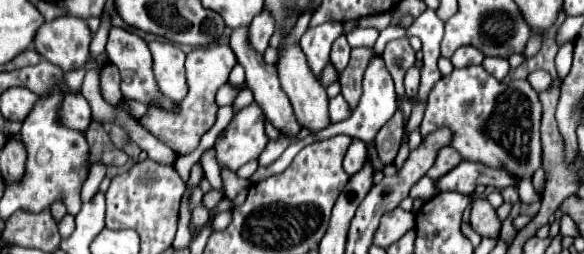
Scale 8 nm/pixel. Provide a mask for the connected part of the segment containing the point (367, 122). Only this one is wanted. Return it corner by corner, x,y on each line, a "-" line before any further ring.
372,55
368,67
366,67
366,73
364,73
364,81
362,81
362,87
364,87
364,95
358,103
358,107
354,109
354,113
350,115
350,119
342,121
342,123
332,123
330,127
326,127
322,133
318,133
318,137
314,135
308,135
302,143
308,145
310,141
320,141
320,139
328,139
328,137
334,137
338,133
344,133
344,135
350,135
350,137
358,137
362,139
364,143
372,143
374,137
376,137
376,131
380,131
380,127
394,115
396,111
396,93
394,93
394,81
384,65
384,59
380,55

